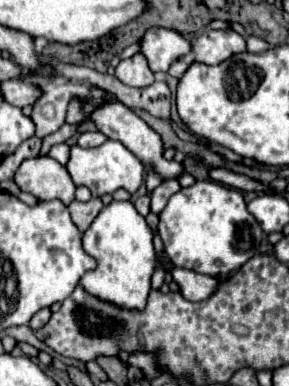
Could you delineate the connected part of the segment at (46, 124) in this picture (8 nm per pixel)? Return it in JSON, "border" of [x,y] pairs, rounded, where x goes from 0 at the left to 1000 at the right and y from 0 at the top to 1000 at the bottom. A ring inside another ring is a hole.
{"border":[[[83,187],[76,202],[145,233],[138,254],[118,264],[118,285],[104,301],[125,326],[131,358],[187,347],[228,316],[228,275],[249,249],[263,244],[318,249],[318,238],[332,233],[332,223],[318,223],[304,207],[228,212],[221,202],[166,202],[166,197],[131,197],[97,187]]]}

